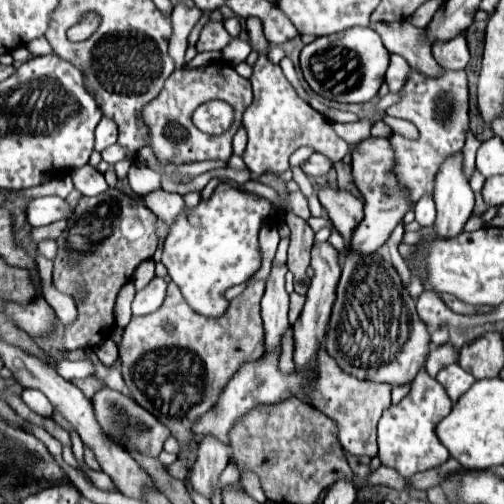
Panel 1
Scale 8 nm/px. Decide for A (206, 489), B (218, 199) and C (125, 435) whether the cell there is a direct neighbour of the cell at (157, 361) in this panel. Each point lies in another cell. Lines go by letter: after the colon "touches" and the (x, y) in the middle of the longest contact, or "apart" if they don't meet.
A: touches (196, 456)
B: touches (193, 308)
C: touches (151, 414)

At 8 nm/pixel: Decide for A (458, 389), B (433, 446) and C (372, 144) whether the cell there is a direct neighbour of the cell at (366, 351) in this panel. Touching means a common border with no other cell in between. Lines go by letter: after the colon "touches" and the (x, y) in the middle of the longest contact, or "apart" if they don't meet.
A: apart
B: touches (416, 374)
C: touches (362, 254)

